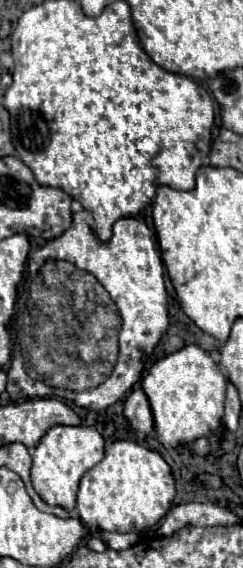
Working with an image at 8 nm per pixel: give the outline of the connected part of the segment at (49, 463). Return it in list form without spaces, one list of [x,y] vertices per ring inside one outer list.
[[[85,425],[51,427],[33,451],[31,483],[33,483],[35,491],[49,505],[59,505],[67,511],[75,509],[79,481],[85,471],[89,471],[93,465],[97,465],[103,459],[103,455],[105,455],[103,447],[105,447],[105,441],[103,441],[101,433],[93,427],[85,427]]]

